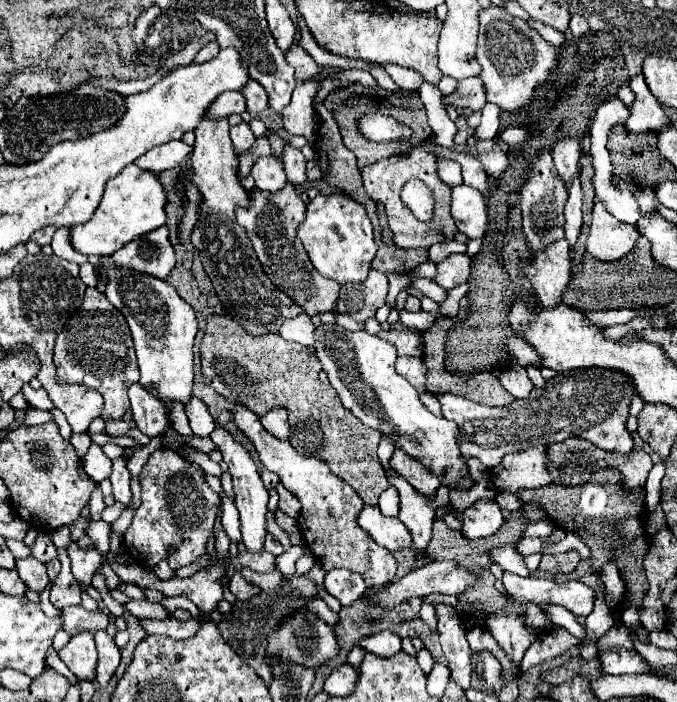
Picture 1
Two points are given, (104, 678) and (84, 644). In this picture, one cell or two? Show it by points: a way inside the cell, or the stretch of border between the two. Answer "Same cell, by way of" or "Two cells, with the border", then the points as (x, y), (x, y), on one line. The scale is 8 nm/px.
Two cells, with the border (94, 633), (98, 657), (97, 666), (95, 669), (95, 681)

